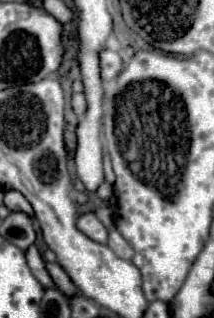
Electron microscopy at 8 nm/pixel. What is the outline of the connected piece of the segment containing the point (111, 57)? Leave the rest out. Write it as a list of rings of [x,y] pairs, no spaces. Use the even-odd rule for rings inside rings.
[[[103,49],[99,53],[99,63],[101,63],[101,77],[103,81],[111,81],[113,77],[117,77],[121,73],[121,57],[117,57],[115,51],[109,51],[109,49]]]

